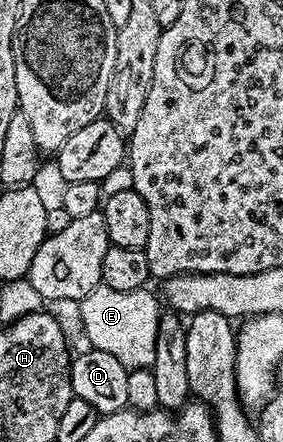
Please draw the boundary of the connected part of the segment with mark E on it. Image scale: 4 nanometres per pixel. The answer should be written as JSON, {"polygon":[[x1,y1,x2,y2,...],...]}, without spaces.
{"polygon":[[102,285,94,287,78,304,79,319,92,348,96,351,113,353,121,365,128,369,153,365,157,349,157,329,161,314,160,300,151,289,141,291,118,291]]}

